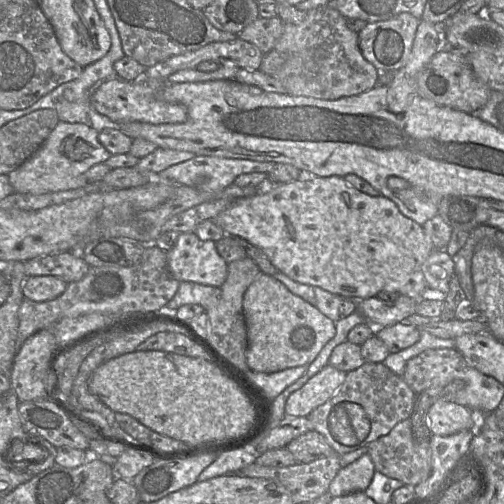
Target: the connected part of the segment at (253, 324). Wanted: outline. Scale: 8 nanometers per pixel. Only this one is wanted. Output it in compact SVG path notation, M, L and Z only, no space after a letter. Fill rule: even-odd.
M262 272L243 295L243 315L248 336L246 360L248 367L257 372L273 373L297 366L309 366L336 332L334 322L315 306Z

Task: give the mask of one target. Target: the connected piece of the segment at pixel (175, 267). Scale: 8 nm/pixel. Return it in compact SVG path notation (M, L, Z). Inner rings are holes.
M194 232L179 234L176 244L167 252L167 264L170 273L179 282L194 282L219 287L227 278L227 263L219 255L215 242L201 240Z

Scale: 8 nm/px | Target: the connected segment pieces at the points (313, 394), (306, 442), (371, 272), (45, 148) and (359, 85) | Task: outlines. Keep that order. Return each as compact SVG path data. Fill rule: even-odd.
M326 365L300 389L290 394L285 403L285 414L307 417L335 394L345 381L346 374L347 372Z
M314 430L307 431L293 439L286 448L293 454L298 463L309 463L335 454L325 437Z
M310 176L292 182L285 182L283 184L275 185L268 183L267 187L260 187L260 191L258 193L238 199L231 203L229 207L218 214L212 221L221 227L225 234L245 239L252 245L259 248L265 253L279 272L282 272L295 282L316 286L344 298L366 299L376 296L379 292L394 292L411 298L420 298L422 293L427 289L422 265L427 257L432 253L434 247L429 237L425 234L423 227L410 218L404 216L399 211L396 204L390 199L382 195L370 196L365 194L346 183L343 177Z
M59 121L39 149L8 174L15 193L44 194L86 186L85 173L111 156L98 140L99 127Z
M317 7L306 12L306 17L301 23L285 23L283 33L273 49L285 55L286 60L271 76L280 81L289 95L337 100L367 92L378 84L379 71L363 57L359 48L358 33L347 27L347 19L336 9Z

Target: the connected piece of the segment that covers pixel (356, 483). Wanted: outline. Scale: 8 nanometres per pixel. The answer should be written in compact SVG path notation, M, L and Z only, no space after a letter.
M365 453L354 462L340 468L331 481L328 492L332 498L352 492L364 492L370 485L374 472L373 461L370 455Z

